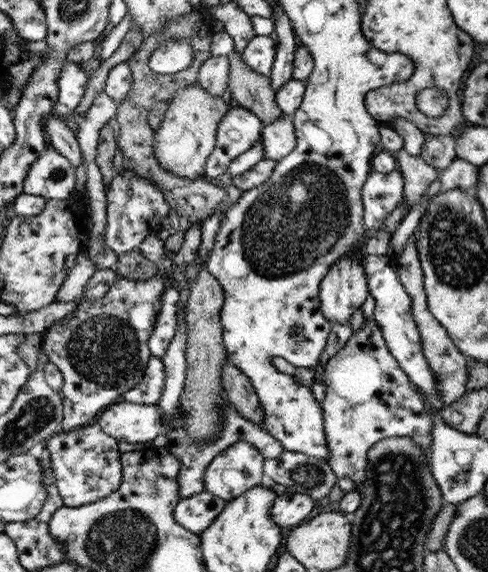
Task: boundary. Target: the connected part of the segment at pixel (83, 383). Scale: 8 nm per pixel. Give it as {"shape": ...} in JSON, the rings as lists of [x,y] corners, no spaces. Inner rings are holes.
{"shape":[[[160,267],[160,272],[146,281],[118,277],[111,288],[96,302],[88,301],[76,306],[74,311],[53,323],[44,332],[41,351],[63,375],[60,394],[63,396],[64,403],[61,425],[64,432],[87,426],[86,421],[92,421],[96,413],[106,409],[104,405],[116,404],[116,399],[120,395],[125,395],[127,391],[132,390],[144,377],[145,367],[152,357],[148,341],[156,325],[161,295],[166,289],[164,272]]]}

